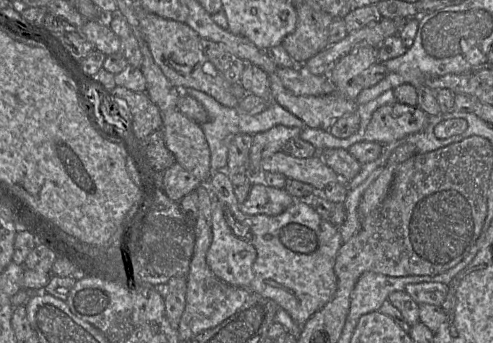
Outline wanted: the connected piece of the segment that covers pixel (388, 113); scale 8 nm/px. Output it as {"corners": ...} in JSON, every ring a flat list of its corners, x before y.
{"corners":[[395,102,379,107,366,128,365,142,382,145,423,131,429,125,429,115,418,107]]}

